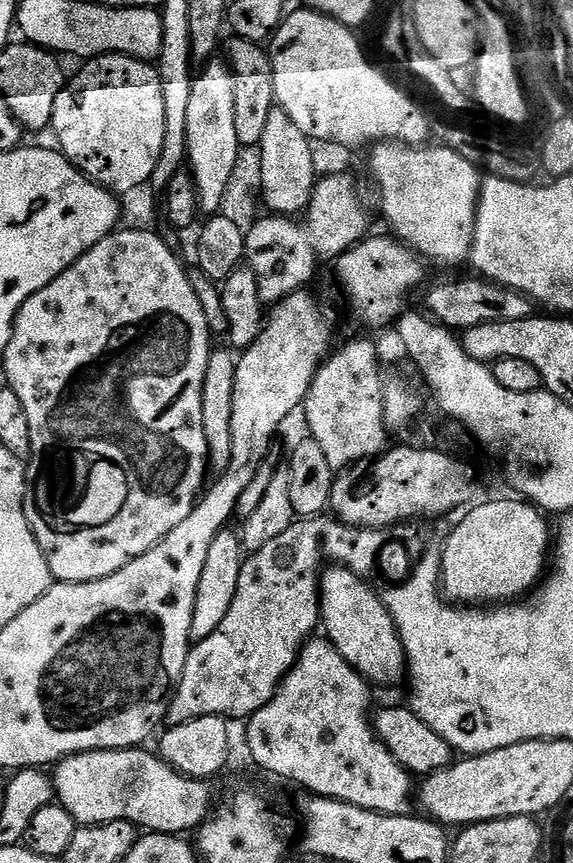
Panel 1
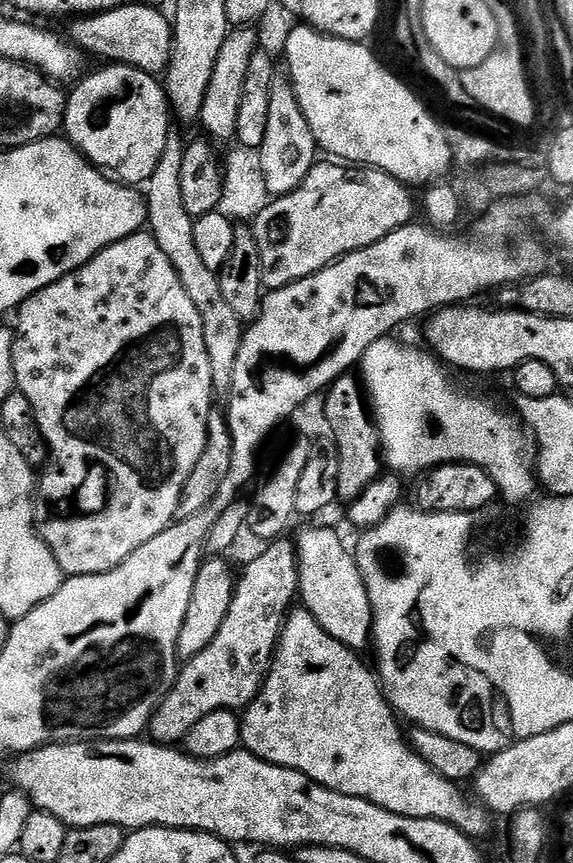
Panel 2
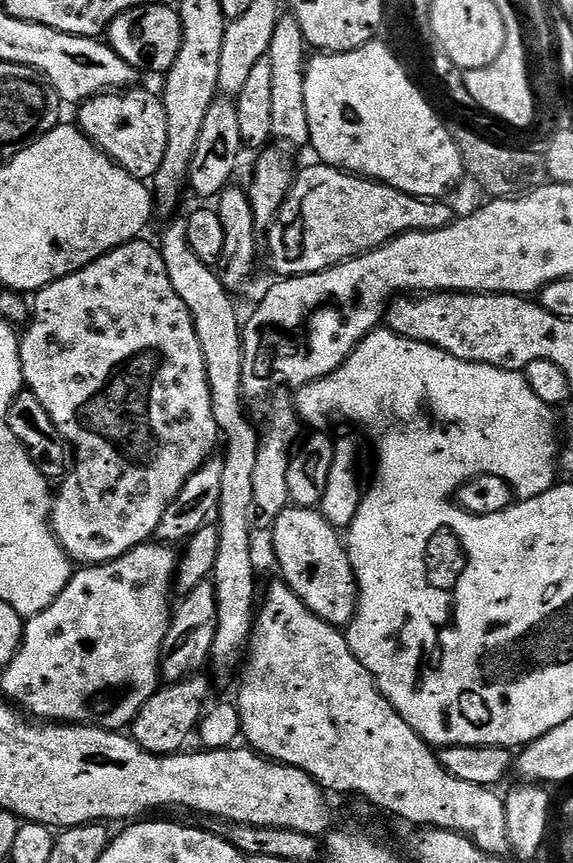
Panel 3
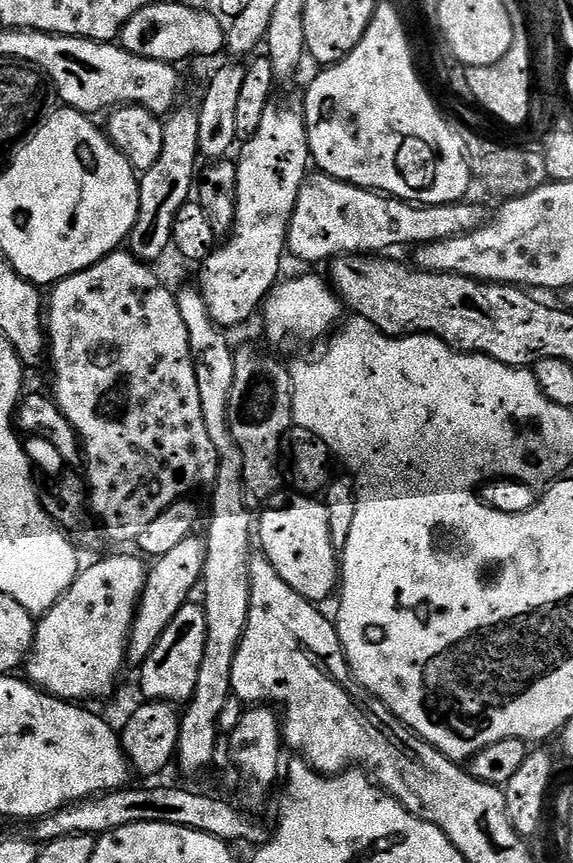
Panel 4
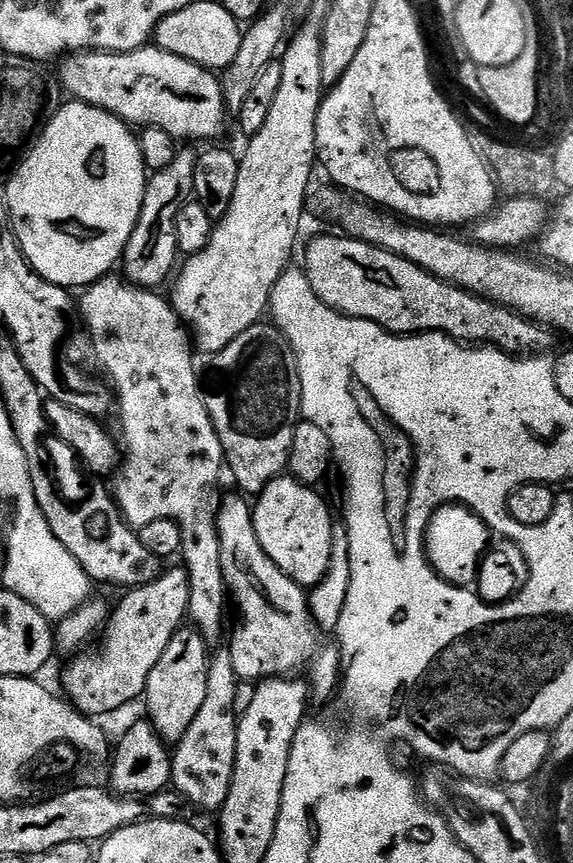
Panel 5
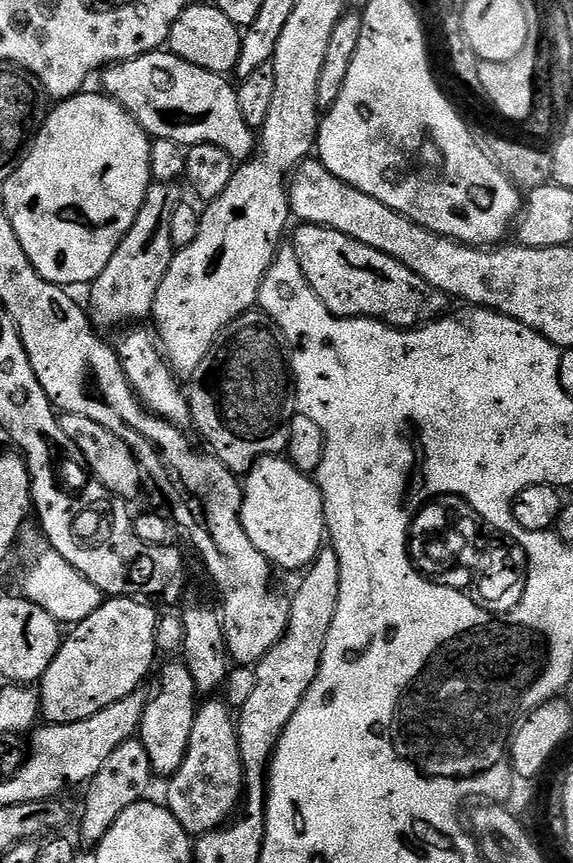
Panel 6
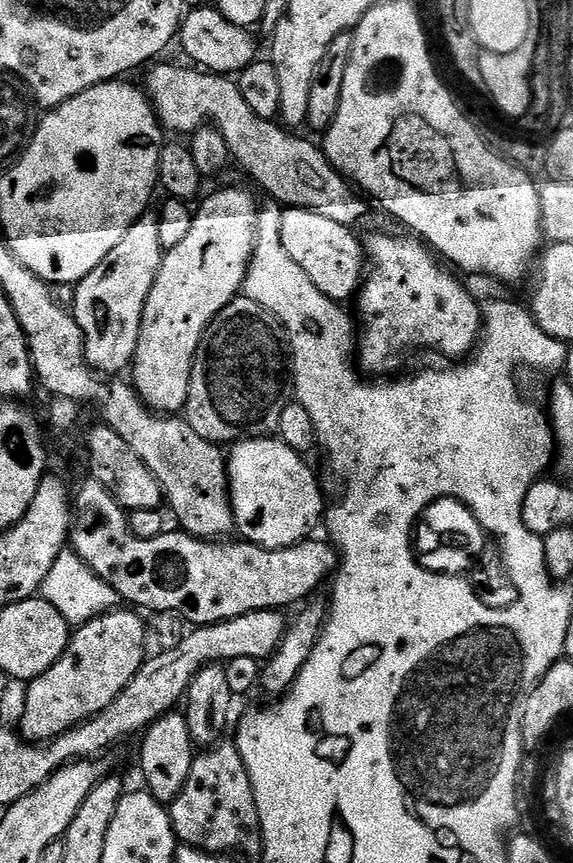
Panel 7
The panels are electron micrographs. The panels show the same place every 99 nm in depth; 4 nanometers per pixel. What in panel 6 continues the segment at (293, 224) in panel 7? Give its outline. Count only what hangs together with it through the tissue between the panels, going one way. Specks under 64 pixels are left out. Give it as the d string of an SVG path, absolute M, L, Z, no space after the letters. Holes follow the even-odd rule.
M317 224L299 225L290 243L306 282L335 316L366 316L383 320L394 328L411 330L421 322L439 317L446 303L443 292L431 288L402 262L342 234Z

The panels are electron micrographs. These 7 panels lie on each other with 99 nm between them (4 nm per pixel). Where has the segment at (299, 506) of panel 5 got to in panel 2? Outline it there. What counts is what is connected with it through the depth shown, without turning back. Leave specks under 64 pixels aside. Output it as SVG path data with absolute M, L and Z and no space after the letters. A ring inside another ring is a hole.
M308 528L300 537L295 537L296 566L300 569L299 599L304 600L303 607L330 634L330 638L338 638L342 646L353 650L369 647L372 639L372 607L366 590L366 582L360 573L360 567L356 565L355 555L340 541L336 532L328 528Z

